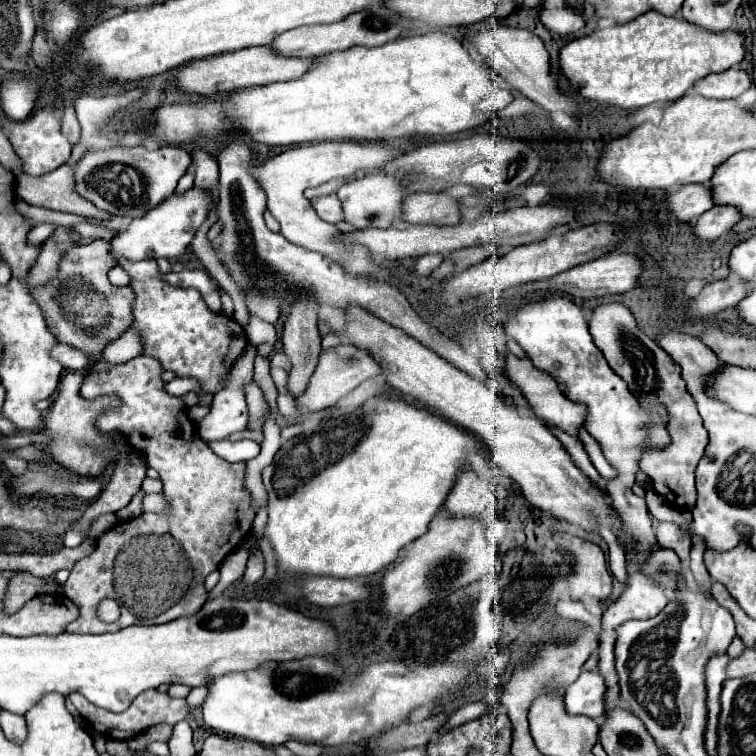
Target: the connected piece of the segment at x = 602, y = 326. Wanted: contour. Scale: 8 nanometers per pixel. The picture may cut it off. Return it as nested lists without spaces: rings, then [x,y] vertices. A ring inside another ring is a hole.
[[[620,302],[596,306],[588,324],[594,344],[600,348],[610,368],[628,382],[630,392],[636,394],[642,406],[666,406],[670,416],[668,430],[672,436],[672,444],[666,450],[648,450],[646,454],[642,454],[640,470],[650,476],[654,490],[666,502],[692,510],[696,504],[694,470],[708,444],[708,432],[702,426],[702,418],[696,410],[692,394],[688,394],[680,366],[648,334],[640,330],[634,314]]]

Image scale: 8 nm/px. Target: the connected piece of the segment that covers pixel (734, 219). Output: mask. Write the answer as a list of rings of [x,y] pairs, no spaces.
[[[714,206],[698,218],[694,232],[702,240],[716,240],[728,234],[740,220],[740,214],[736,214],[736,210],[730,210],[730,206]]]

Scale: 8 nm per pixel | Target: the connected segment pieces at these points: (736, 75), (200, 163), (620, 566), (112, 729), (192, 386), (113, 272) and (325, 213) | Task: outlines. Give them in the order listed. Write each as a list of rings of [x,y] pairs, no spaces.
[[[728,68],[726,72],[710,74],[708,78],[698,80],[694,88],[698,94],[706,98],[738,98],[744,90],[750,88],[750,76],[742,68]]]
[[[198,148],[192,152],[192,164],[196,166],[196,180],[194,186],[202,190],[214,190],[218,186],[218,164],[216,158],[204,150]]]
[[[612,540],[608,544],[610,552],[608,552],[608,562],[610,562],[610,570],[612,574],[618,578],[618,582],[622,586],[626,586],[626,580],[628,580],[628,570],[626,570],[626,558],[624,558],[624,550],[618,546],[616,540]]]
[[[146,690],[146,692],[138,694],[134,698],[134,702],[130,704],[130,708],[124,710],[124,712],[118,712],[118,714],[94,706],[82,694],[76,694],[76,692],[70,694],[70,702],[76,706],[76,710],[80,712],[80,716],[86,722],[90,722],[92,728],[96,728],[98,732],[102,732],[106,738],[114,738],[114,740],[130,740],[132,736],[138,736],[140,732],[144,732],[150,726],[160,724],[160,722],[166,722],[166,724],[174,726],[176,722],[184,720],[190,714],[190,708],[188,708],[186,700],[182,700],[182,698],[170,698],[166,692],[156,692],[156,690]]]
[[[176,378],[176,380],[172,380],[172,382],[168,382],[166,386],[164,386],[164,390],[168,392],[168,394],[172,394],[172,396],[182,396],[182,394],[186,394],[186,392],[190,392],[190,390],[196,390],[196,382],[194,380],[182,380],[182,378]]]
[[[115,266],[108,273],[109,281],[116,286],[127,286],[130,283],[130,276],[120,266]]]
[[[330,194],[330,196],[320,196],[320,198],[314,198],[310,200],[316,214],[330,222],[330,224],[338,224],[344,220],[344,212],[342,212],[342,206],[340,206],[340,200],[336,194]]]

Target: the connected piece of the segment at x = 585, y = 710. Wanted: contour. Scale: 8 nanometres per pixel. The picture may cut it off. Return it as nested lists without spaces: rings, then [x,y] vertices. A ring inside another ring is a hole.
[[[584,670],[578,680],[566,688],[564,702],[570,714],[584,714],[600,720],[604,716],[604,680],[596,670]]]

